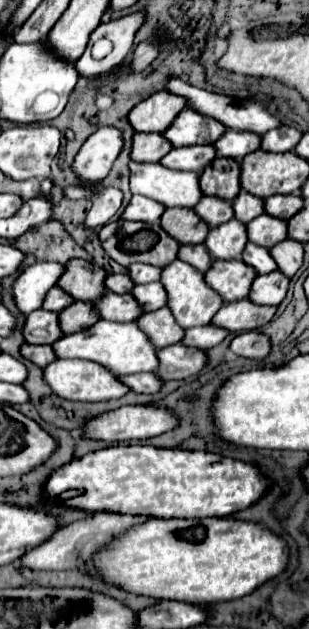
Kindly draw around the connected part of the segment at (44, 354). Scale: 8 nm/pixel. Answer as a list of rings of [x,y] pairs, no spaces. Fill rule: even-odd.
[[[26,343],[26,345],[22,345],[22,355],[40,367],[46,367],[46,365],[50,365],[50,361],[58,359],[52,345],[30,345],[30,343]]]

